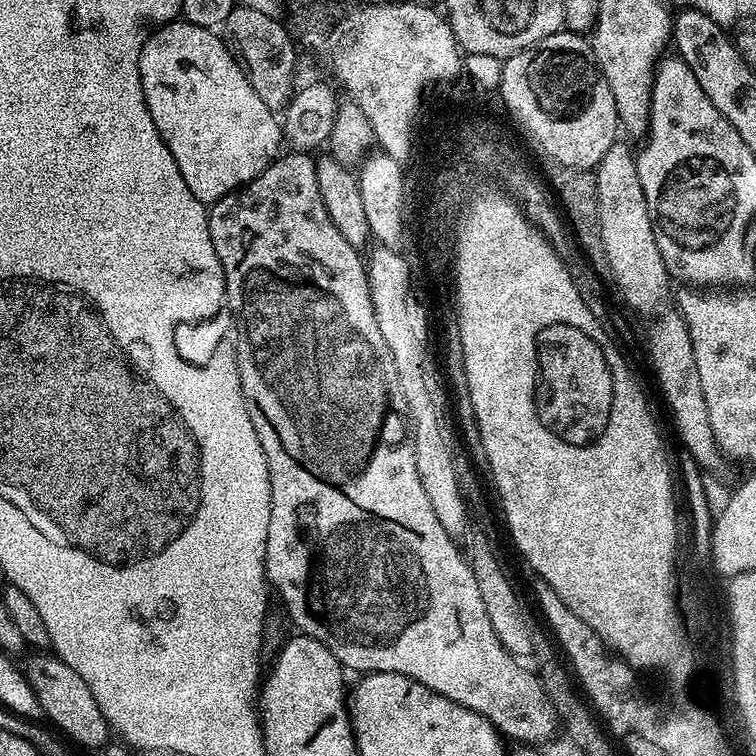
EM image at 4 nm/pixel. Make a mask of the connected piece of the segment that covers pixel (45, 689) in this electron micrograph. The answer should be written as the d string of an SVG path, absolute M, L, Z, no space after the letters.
M55 654L32 655L36 656L29 658L28 665L23 665L22 671L42 704L47 719L53 720L69 741L77 740L84 748L103 749L110 740L110 725L90 686L86 686L86 682L82 682L82 678L78 678L78 674L74 674L74 670L70 670L70 666L66 666L66 662L59 660Z

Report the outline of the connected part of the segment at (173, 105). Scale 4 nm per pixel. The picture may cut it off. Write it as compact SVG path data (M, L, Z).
M177 18L159 25L153 32L156 33L153 36L151 33L145 39L140 51L140 77L142 78L144 101L150 110L150 118L154 118L154 126L158 126L158 134L162 134L162 142L166 142L170 154L174 154L174 162L178 162L178 170L182 170L182 178L186 178L186 186L190 186L190 194L194 194L194 198L198 198L205 206L211 206L221 200L223 196L229 196L231 192L258 178L262 174L262 170L270 167L273 160L281 155L282 124L277 113L272 112L270 106L266 106L266 102L262 102L262 98L258 98L258 94L254 94L254 86L250 86L248 75L241 68L240 61L232 55L232 49L213 29L191 24L185 18Z

